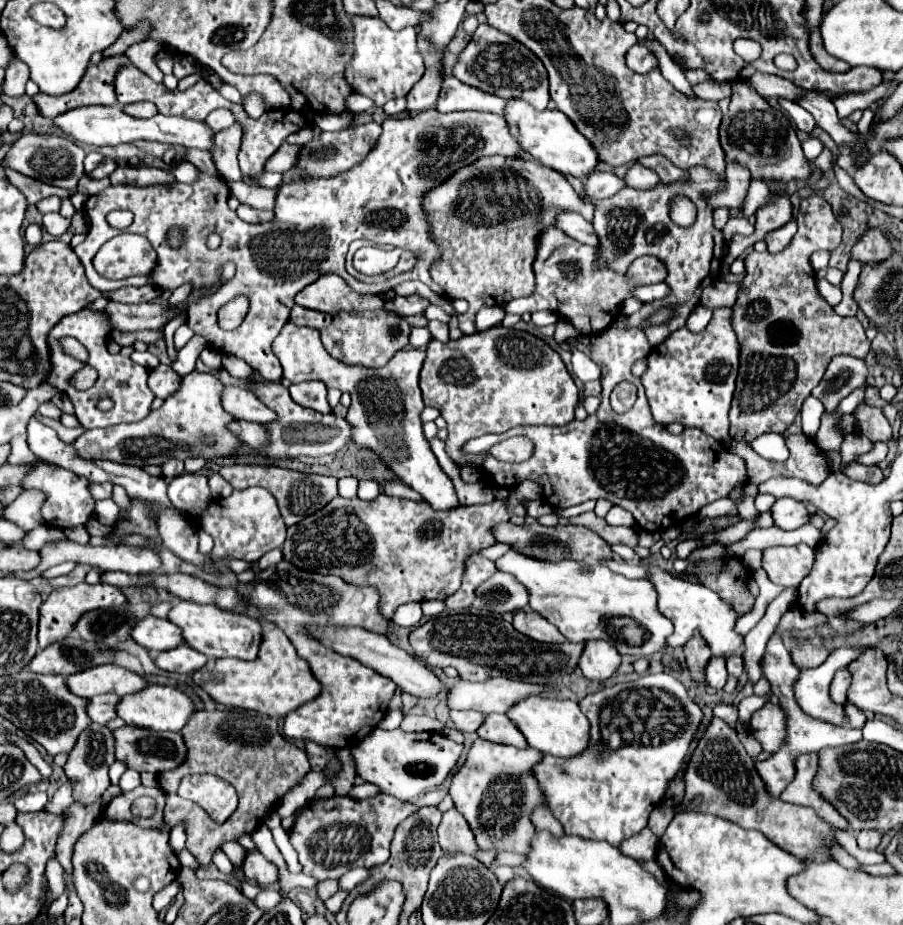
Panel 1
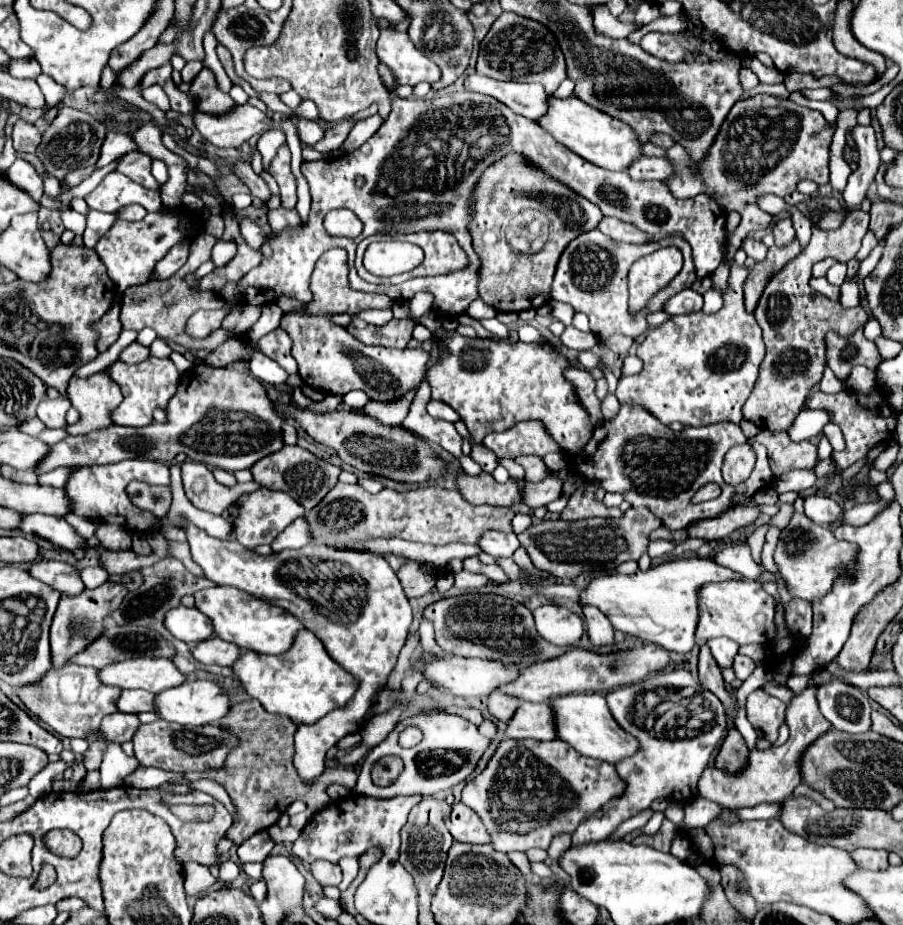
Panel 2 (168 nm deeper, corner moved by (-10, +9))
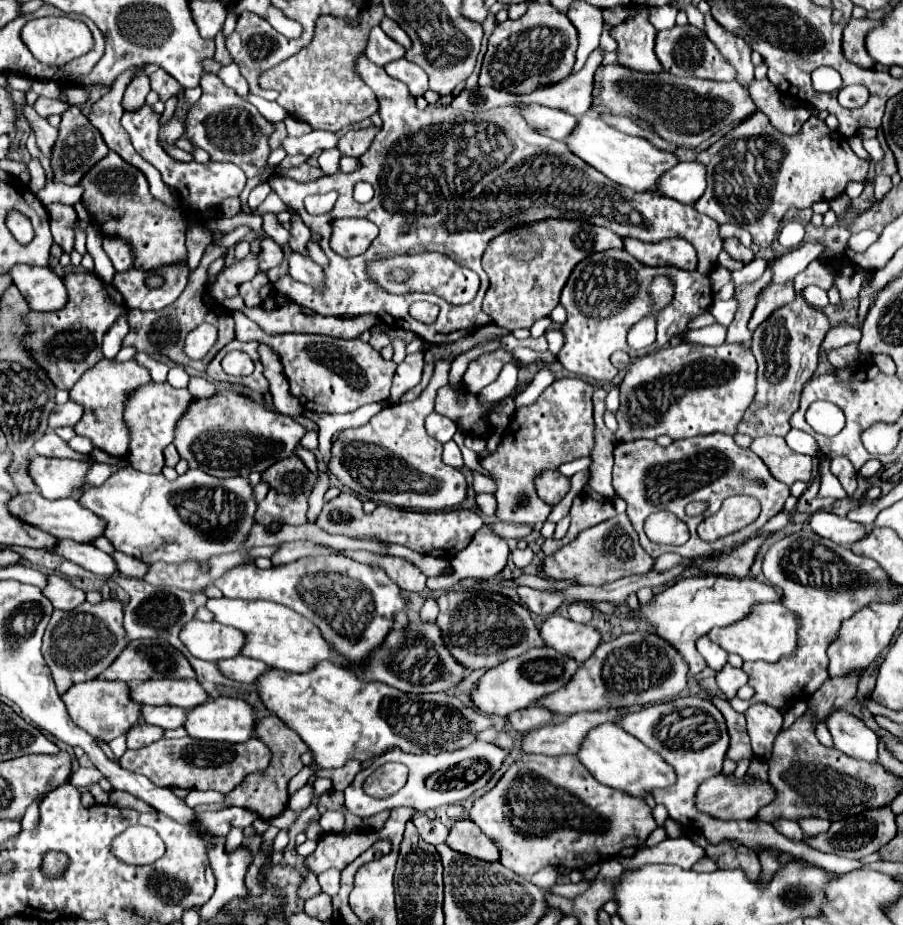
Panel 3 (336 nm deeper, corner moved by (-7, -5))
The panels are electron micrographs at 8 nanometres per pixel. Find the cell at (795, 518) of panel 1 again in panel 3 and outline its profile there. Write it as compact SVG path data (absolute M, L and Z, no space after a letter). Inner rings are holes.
M828 511L814 513L810 525L820 537L832 539L834 543L840 543L846 547L852 547L852 543L858 543L860 539L864 539L864 533L868 533L862 523L850 521L846 517L838 517Z

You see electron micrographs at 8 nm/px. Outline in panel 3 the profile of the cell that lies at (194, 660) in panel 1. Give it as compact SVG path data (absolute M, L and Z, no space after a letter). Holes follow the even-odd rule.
M244 655L218 661L218 667L226 677L230 677L234 681L240 681L240 683L256 683L260 675L264 675L266 671L272 669L266 663L250 659L250 657L244 657Z

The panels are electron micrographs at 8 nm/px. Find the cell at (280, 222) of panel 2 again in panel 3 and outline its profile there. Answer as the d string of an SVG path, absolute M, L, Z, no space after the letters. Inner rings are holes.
M290 253L288 263L290 263L290 275L296 281L308 283L312 287L324 287L324 271L312 259L308 259L300 253Z

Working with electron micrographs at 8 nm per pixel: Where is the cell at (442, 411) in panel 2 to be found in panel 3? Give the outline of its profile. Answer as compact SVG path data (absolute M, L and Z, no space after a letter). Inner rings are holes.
M430 413L426 417L426 431L438 439L440 443L446 443L452 439L452 435L456 433L456 425L452 419L444 417L444 415L438 415L438 413Z

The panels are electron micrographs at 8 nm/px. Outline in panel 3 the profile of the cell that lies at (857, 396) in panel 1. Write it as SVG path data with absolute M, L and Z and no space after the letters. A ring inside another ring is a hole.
M790 429L784 439L786 439L788 447L794 449L794 451L798 451L798 453L806 453L810 457L816 457L820 453L814 437L808 435L808 433L804 433L804 431L800 431L800 429Z

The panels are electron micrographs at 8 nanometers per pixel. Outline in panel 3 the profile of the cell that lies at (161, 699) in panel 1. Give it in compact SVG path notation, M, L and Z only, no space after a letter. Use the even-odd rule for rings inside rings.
M218 697L210 699L204 705L198 705L188 713L188 719L184 723L190 737L196 739L208 739L208 741L226 741L226 743L244 743L254 737L258 717L256 709L238 697Z

